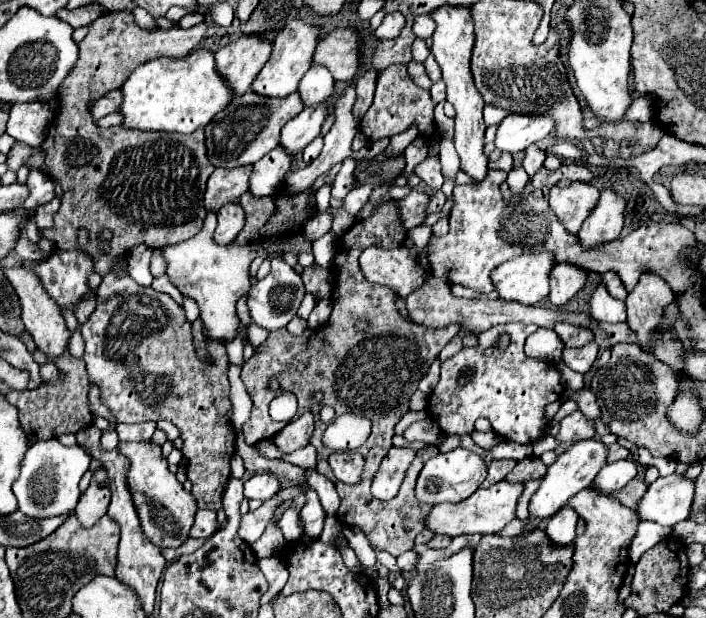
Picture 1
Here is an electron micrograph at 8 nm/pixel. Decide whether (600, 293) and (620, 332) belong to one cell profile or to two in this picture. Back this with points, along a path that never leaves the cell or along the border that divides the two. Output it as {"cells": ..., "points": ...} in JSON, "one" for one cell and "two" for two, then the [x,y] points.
{"cells":"two","points":[[597,323],[603,322],[608,324],[617,324],[625,321]]}

